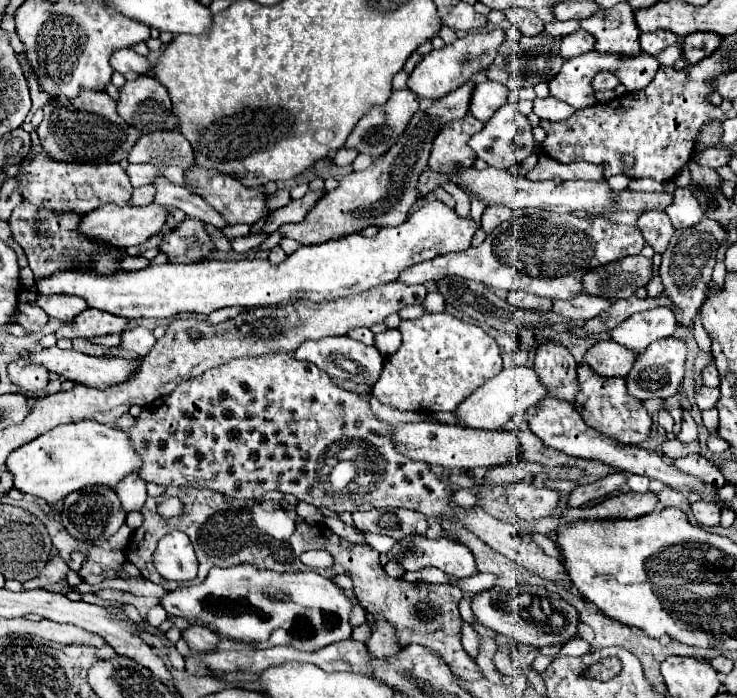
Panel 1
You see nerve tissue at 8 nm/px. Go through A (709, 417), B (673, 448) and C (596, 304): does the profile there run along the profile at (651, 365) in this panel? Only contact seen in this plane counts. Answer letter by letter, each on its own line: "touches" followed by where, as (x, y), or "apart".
A: apart
B: apart
C: apart

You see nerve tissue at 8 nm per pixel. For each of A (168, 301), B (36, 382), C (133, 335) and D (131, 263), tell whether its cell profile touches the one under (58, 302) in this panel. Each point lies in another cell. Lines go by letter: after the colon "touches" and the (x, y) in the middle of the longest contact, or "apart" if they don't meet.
A: touches (67, 294)
B: apart
C: apart
D: apart

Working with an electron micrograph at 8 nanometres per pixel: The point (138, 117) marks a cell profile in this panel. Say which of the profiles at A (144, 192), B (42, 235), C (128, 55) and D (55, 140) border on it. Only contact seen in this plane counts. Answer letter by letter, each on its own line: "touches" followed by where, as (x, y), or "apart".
A: apart
B: apart
C: touches (147, 74)
D: touches (125, 120)

